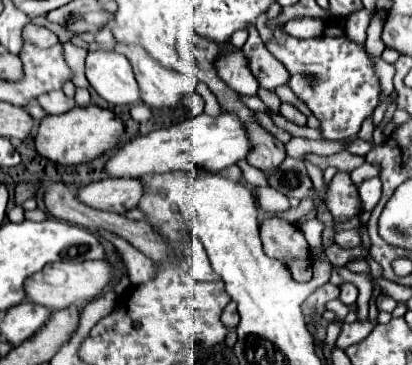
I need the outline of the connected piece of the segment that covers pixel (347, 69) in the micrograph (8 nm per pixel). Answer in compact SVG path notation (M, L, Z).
M283 24L269 26L275 38L267 44L269 52L275 54L279 62L291 72L289 88L307 104L313 116L321 124L321 136L327 140L341 140L355 136L361 130L361 124L379 104L379 80L373 72L373 62L365 52L365 46L341 38L311 38L299 40L287 36L281 28Z

